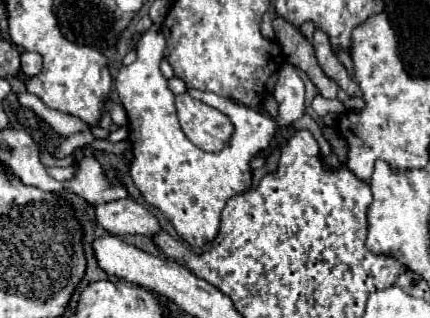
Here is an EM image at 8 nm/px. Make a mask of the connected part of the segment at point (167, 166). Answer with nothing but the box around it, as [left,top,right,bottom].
[116,24,304,247]

